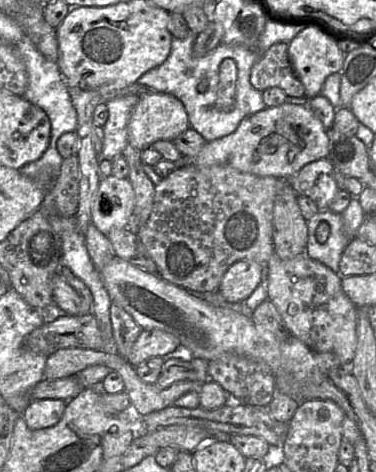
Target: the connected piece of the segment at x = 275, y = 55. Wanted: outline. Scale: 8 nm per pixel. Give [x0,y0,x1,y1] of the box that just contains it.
[250,42,305,97]

